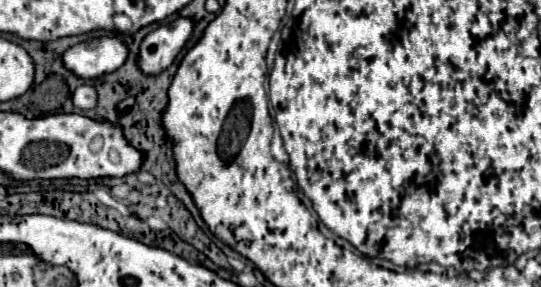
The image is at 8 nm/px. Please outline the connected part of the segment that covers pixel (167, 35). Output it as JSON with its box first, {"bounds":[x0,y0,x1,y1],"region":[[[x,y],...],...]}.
{"bounds":[138,18,194,74],"region":[[[178,18],[146,34],[138,52],[140,70],[144,70],[144,74],[160,74],[166,70],[188,42],[192,28],[194,22],[190,18]]]}

